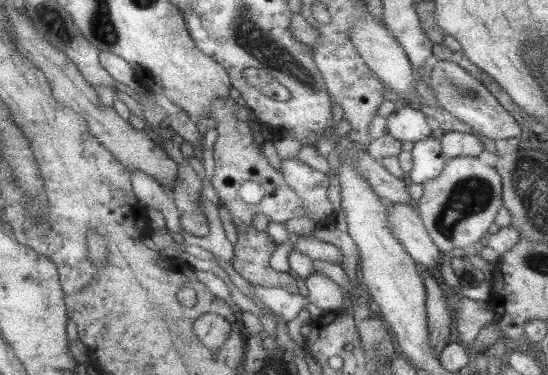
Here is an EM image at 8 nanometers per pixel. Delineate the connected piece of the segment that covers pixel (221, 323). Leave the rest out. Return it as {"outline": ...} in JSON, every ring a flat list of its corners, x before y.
{"outline":[[206,312,195,318,192,331,204,347,216,353,229,338,231,324,220,314]]}

